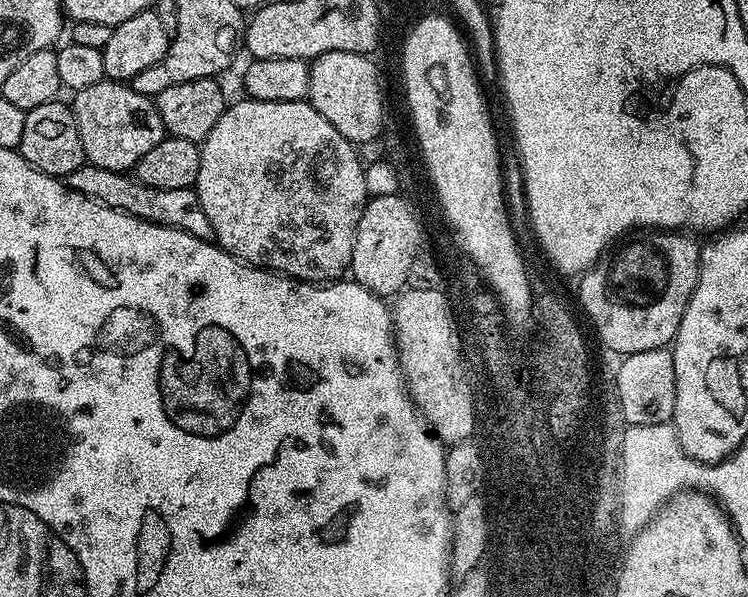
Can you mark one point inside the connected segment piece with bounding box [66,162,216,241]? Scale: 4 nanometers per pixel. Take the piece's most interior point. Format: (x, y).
(180, 209)

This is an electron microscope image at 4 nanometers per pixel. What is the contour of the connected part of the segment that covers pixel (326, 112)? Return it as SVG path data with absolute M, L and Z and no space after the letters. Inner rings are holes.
M334 50L309 63L310 86L306 97L309 104L342 134L342 138L362 146L377 139L386 123L384 92L380 89L380 72L371 55L362 52Z

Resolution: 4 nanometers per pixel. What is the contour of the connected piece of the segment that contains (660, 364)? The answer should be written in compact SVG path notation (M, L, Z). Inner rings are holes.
M667 347L654 350L642 350L621 359L616 368L616 400L620 403L618 412L624 416L625 425L658 426L667 424L674 414L674 394L676 393L676 379L674 378L674 358Z

